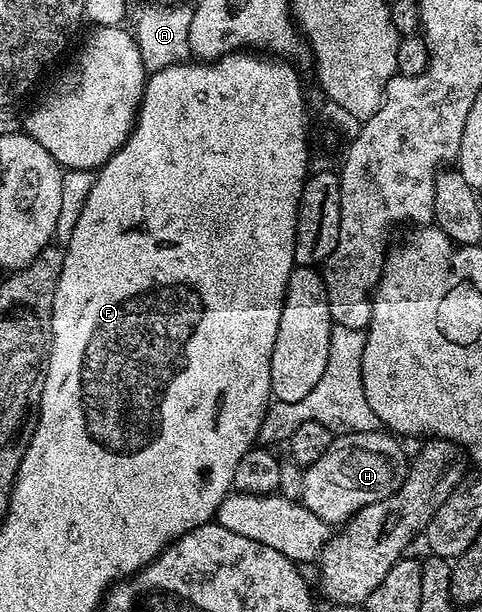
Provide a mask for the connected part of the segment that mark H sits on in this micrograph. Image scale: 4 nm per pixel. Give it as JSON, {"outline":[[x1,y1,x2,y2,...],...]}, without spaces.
{"outline":[[383,430,336,435,329,450,317,462,306,465,301,503,326,524,339,526,355,516,357,510,389,498,405,482,409,467,408,453,403,453,398,442]]}

